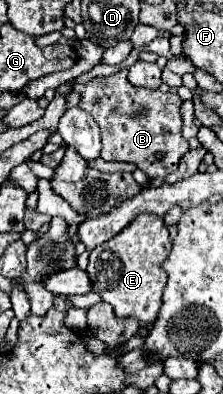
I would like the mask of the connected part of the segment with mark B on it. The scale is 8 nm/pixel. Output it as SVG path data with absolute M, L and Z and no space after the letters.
M126 69L110 77L94 77L86 85L74 85L82 93L80 107L94 117L102 131L102 159L104 161L126 161L136 163L148 177L168 177L178 169L180 159L190 149L182 137L178 93L164 93L160 89L142 89L130 85Z

